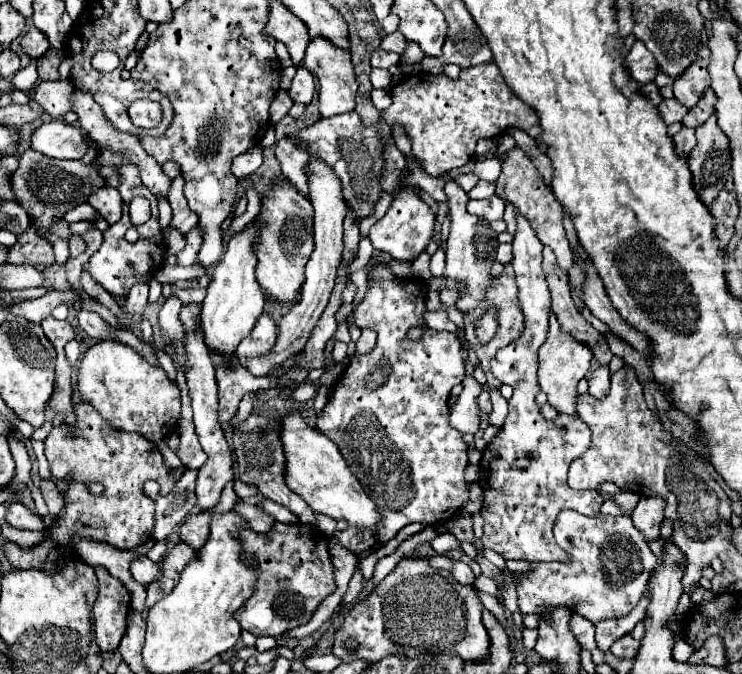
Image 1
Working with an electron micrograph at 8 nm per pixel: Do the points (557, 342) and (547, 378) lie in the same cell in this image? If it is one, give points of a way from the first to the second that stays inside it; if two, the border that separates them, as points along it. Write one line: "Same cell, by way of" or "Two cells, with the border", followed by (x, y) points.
Same cell, by way of (552, 360)

